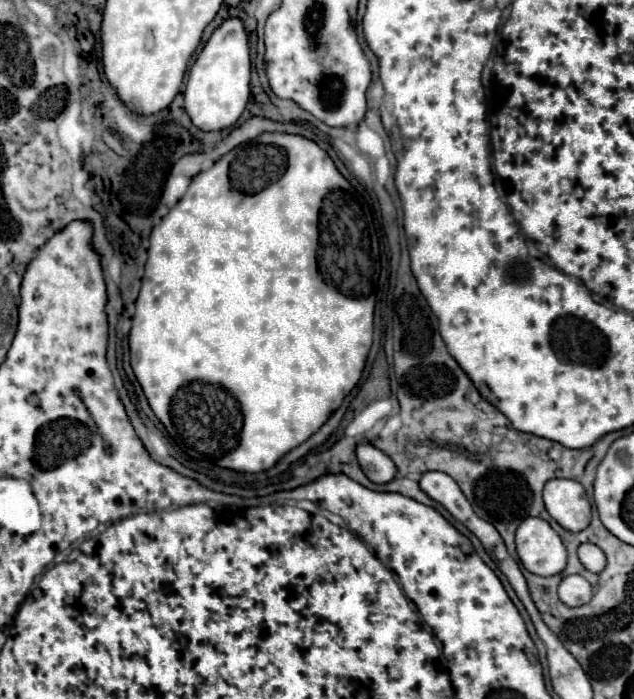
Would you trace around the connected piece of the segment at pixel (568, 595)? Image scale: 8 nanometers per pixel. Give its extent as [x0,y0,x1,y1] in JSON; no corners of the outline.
[559,575,593,607]

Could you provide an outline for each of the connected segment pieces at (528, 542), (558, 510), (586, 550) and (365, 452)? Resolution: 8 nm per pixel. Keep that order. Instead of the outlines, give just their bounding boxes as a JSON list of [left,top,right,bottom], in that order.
[[517,517,567,577],[543,479,591,531],[579,543,607,573],[355,443,397,483]]

